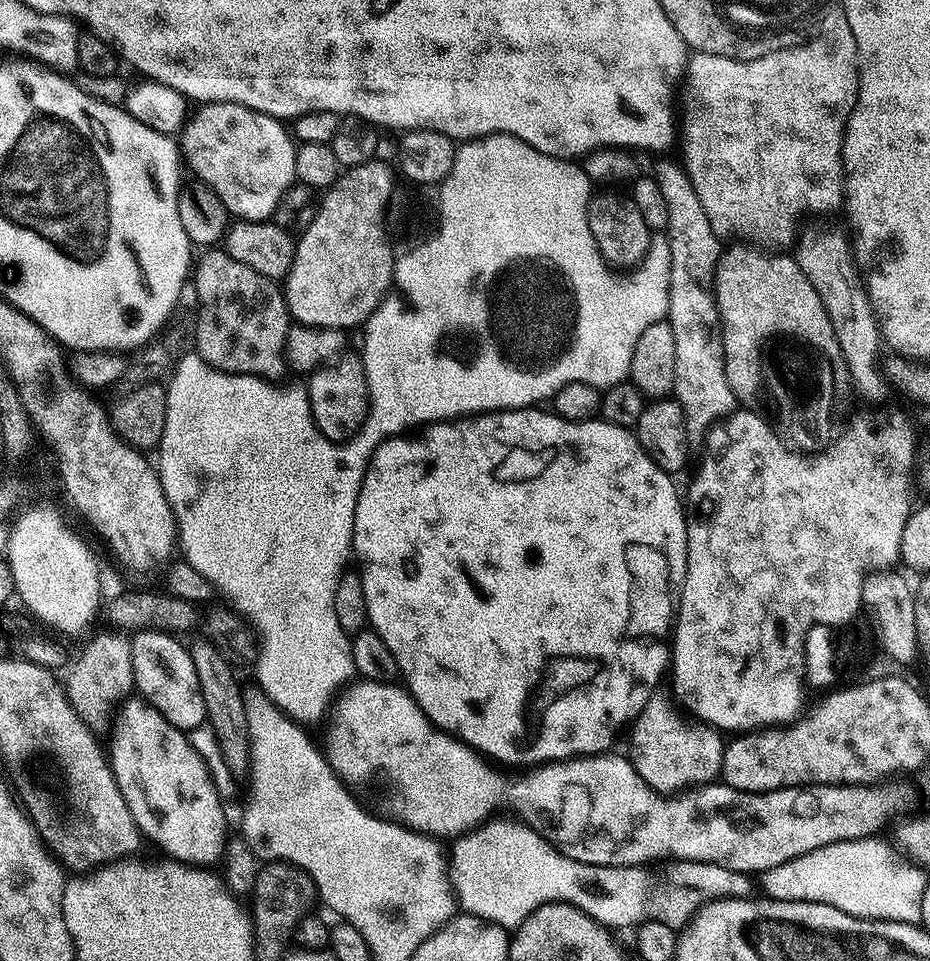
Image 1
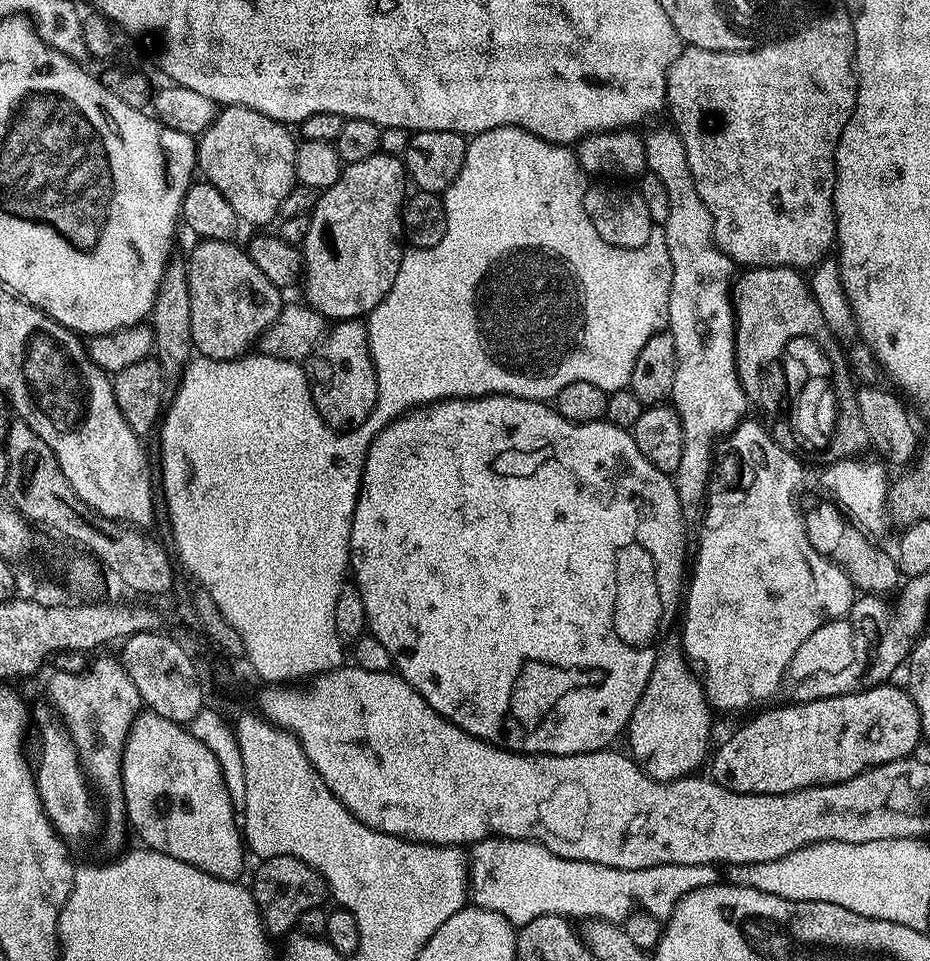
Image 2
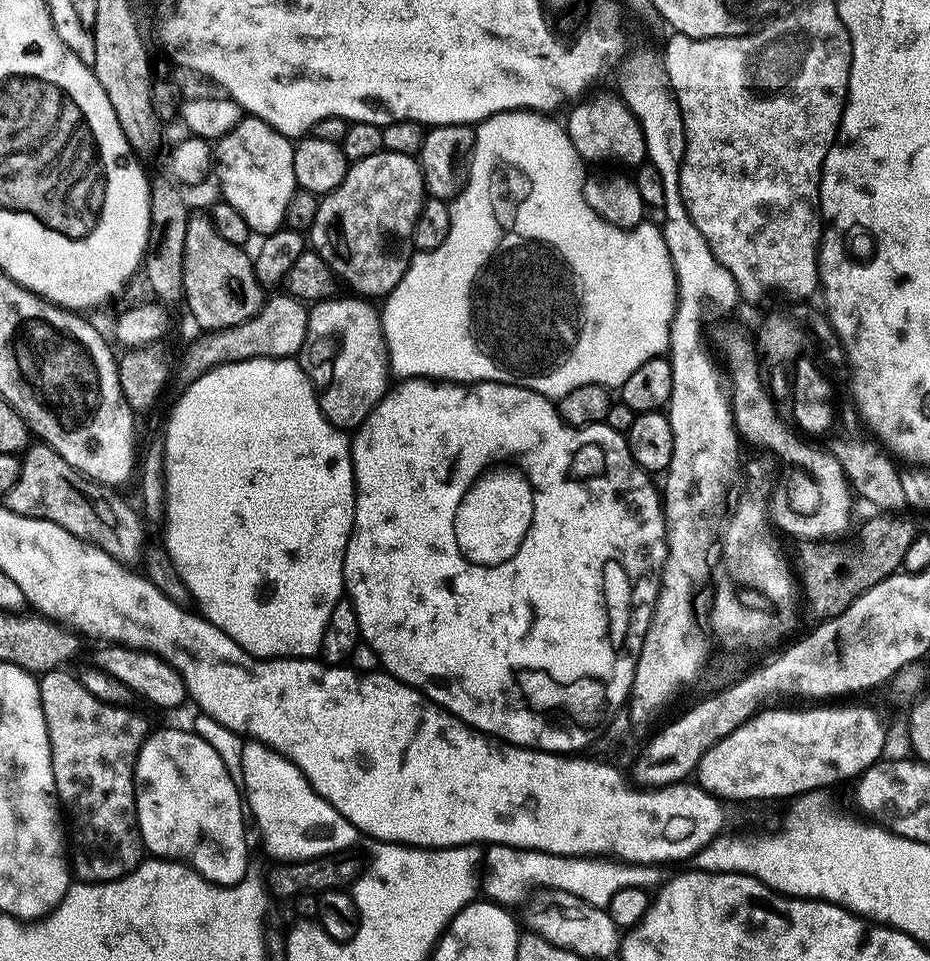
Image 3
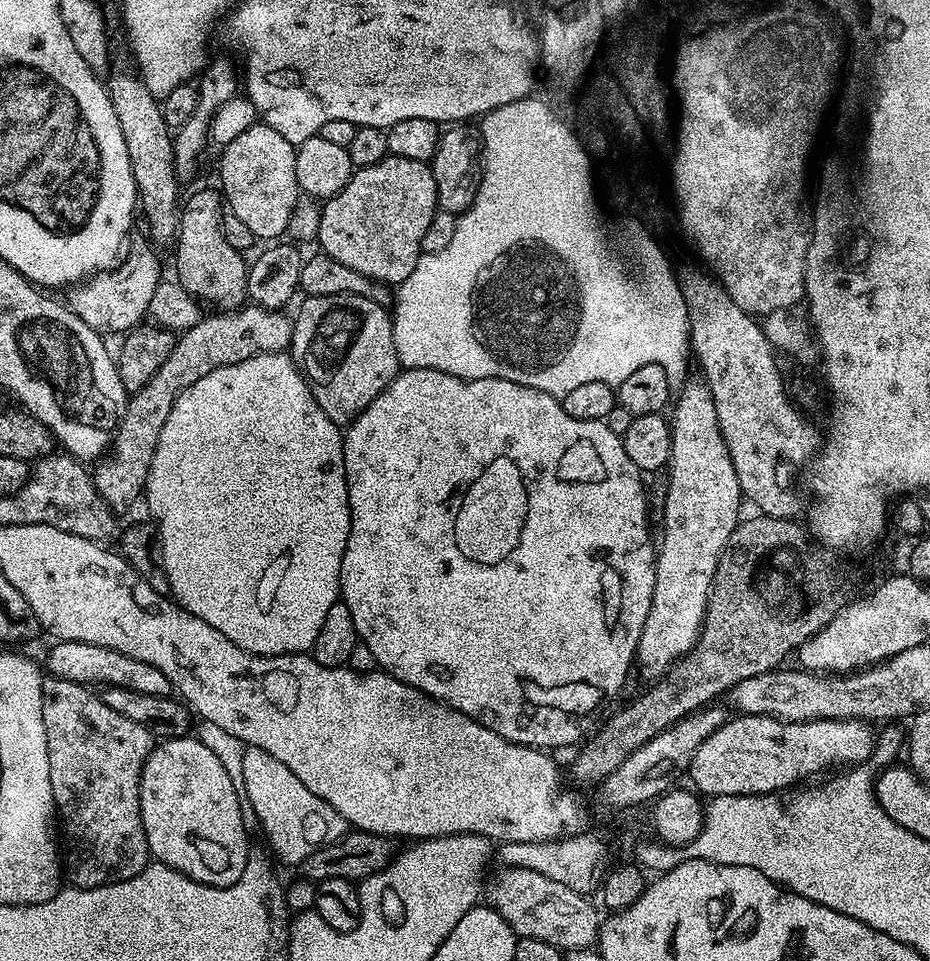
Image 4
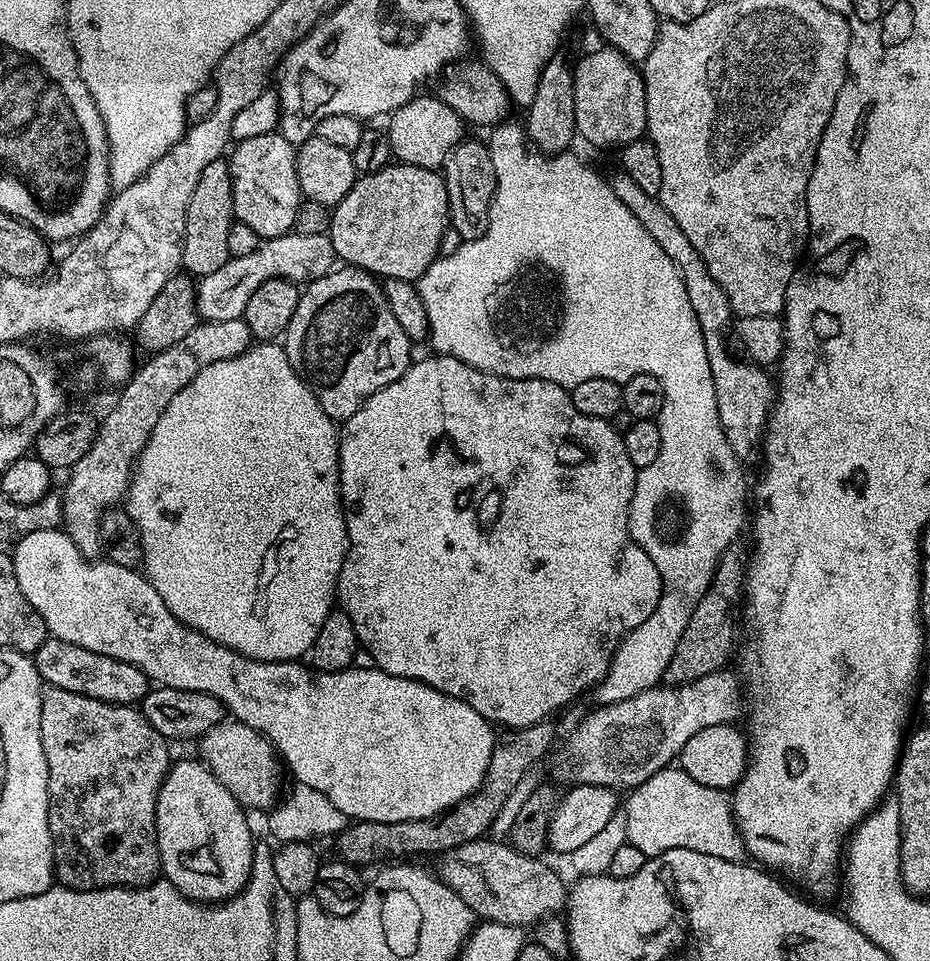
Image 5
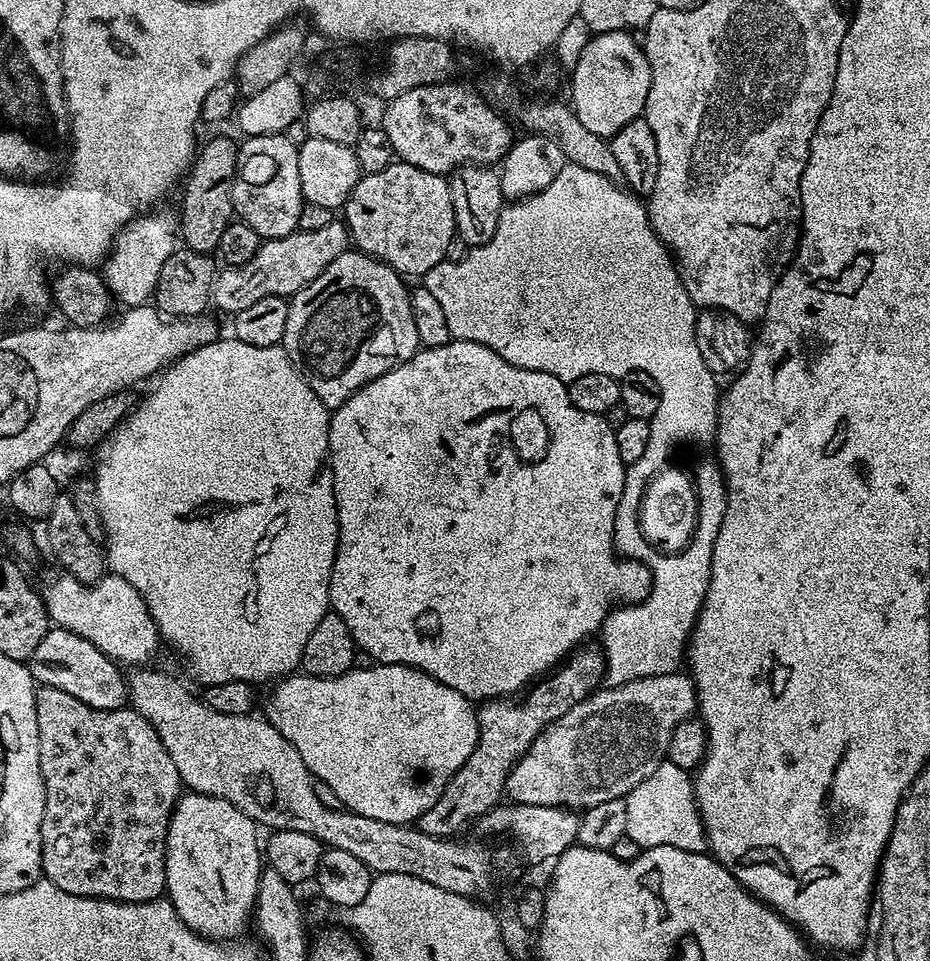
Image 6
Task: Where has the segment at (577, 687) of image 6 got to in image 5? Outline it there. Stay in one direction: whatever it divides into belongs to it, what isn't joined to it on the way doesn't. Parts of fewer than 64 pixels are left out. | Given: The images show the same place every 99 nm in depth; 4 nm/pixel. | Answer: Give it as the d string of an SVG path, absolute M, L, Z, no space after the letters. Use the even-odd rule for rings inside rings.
M541 722L530 728L515 729L505 740L503 737L492 752L483 785L475 796L460 800L447 812L431 816L428 820L407 820L393 824L373 820L349 823L335 837L335 855L347 864L365 866L364 864L376 864L387 856L414 858L418 852L443 854L454 850L454 846L466 846L466 842L487 837L488 827L494 822L494 818L498 818L498 810L502 810L506 798L521 787L524 775L551 750L556 732L550 725L551 723Z

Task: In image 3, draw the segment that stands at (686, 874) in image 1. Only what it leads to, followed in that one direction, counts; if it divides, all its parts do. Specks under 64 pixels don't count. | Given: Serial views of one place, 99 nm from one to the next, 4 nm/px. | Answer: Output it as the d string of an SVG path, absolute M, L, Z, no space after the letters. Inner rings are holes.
M494 844L482 856L482 892L487 899L497 904L513 906L522 903L535 888L544 888L574 894L594 906L607 909L614 894L622 890L655 889L662 880L660 872L659 867L650 864L625 864L611 858L555 856L549 852L533 852L531 848Z

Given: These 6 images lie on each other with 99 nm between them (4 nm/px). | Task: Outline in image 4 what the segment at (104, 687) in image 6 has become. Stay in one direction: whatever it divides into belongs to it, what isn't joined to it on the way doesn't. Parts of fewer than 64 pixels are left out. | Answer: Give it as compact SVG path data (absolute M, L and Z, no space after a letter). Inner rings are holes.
M56 640L53 645L48 652L48 676L57 676L60 680L85 686L122 686L132 692L151 696L166 696L173 691L172 684L166 674L158 670L158 666L150 666L150 662L138 662L138 658L130 658L130 654L73 640Z

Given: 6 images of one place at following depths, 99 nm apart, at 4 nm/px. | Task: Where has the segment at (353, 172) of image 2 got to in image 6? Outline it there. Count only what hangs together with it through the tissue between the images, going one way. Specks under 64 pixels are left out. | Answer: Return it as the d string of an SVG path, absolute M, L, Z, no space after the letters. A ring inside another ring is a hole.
M394 162L386 166L386 170L378 170L378 174L361 175L343 206L342 215L351 243L367 256L390 265L405 278L423 278L431 268L442 263L445 260L446 246L457 236L454 198L450 194L449 181L444 176L418 170L418 166L403 162Z

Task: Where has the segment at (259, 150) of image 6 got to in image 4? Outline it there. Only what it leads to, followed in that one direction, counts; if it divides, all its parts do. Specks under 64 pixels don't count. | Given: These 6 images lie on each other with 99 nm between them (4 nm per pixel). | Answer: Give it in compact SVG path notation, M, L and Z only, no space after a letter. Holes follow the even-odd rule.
M257 122L250 130L242 130L234 142L223 145L221 152L219 187L227 211L254 230L257 241L272 242L283 237L288 231L290 210L294 210L294 202L302 195L296 177L294 145L269 124Z

